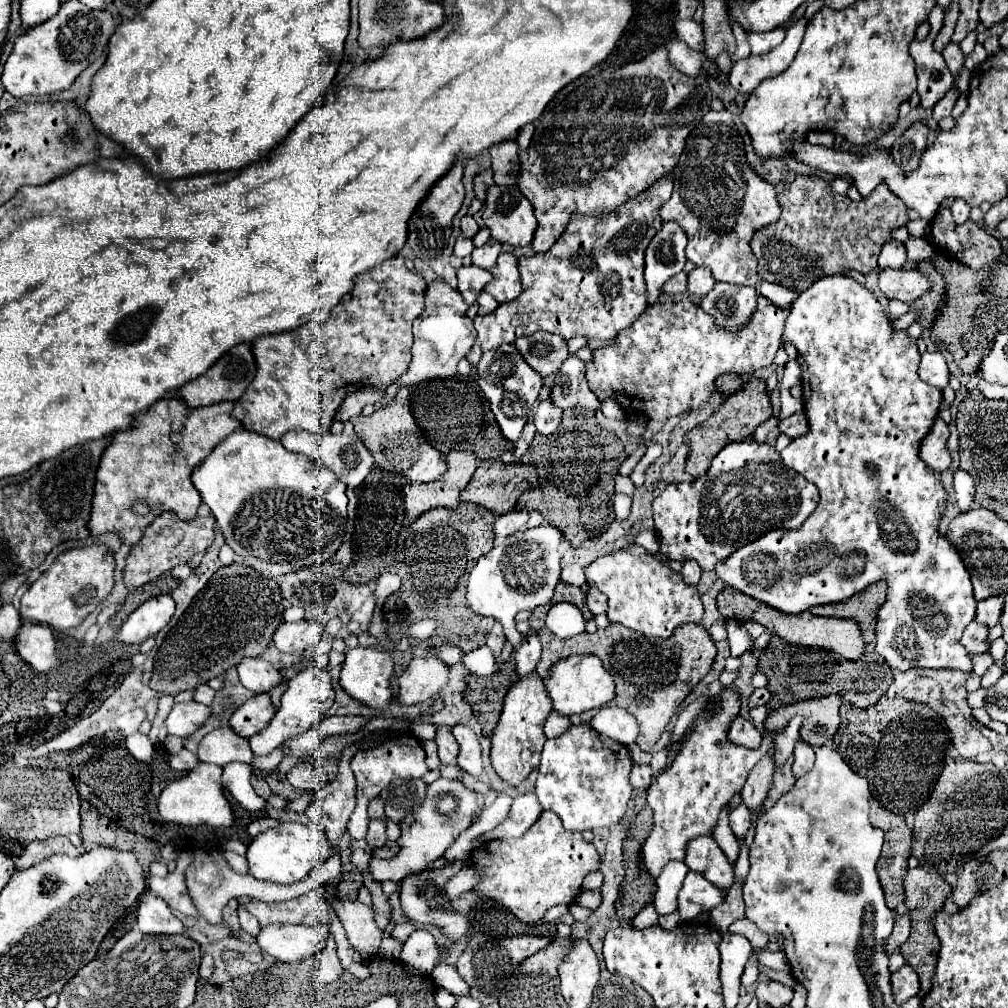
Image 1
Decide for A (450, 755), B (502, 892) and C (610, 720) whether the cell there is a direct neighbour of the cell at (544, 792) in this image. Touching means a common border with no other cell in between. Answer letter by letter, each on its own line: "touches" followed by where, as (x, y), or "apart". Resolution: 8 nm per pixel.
A: apart
B: touches (562, 821)
C: touches (607, 736)

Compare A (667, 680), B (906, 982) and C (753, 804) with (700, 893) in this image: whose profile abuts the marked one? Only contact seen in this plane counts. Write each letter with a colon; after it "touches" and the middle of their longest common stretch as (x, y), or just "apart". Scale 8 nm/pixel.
A: apart
B: apart
C: apart

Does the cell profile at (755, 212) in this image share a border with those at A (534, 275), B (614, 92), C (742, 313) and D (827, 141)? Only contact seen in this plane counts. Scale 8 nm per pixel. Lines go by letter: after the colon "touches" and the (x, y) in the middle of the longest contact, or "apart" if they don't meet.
A: touches (668, 199)
B: touches (683, 150)
C: touches (735, 284)
D: apart

